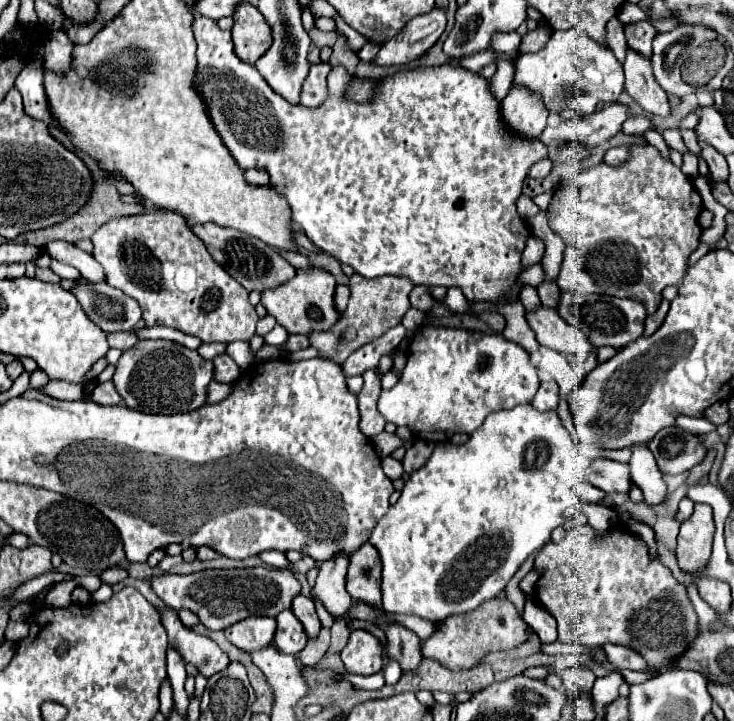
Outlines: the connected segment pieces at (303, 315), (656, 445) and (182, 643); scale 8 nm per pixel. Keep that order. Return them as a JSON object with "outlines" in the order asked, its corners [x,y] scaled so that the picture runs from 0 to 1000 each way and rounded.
{"outlines":[[[[417,372],[406,374],[406,380],[387,397],[376,402],[362,402],[357,408],[357,422],[368,438],[376,441],[381,452],[387,452],[395,463],[414,463],[420,460],[444,460],[463,444],[463,433],[458,433],[455,422],[455,402],[458,388],[452,380],[436,374],[436,372]]],[[[913,591],[896,599],[896,605],[883,616],[891,630],[902,657],[926,657],[943,652],[962,632],[962,619],[954,602],[932,596],[926,591]]],[[[221,849],[221,865],[229,877],[232,896],[245,904],[253,921],[267,924],[278,940],[286,940],[294,932],[305,932],[305,926],[311,926],[311,910],[297,899],[297,893],[256,874],[237,849]]]]}

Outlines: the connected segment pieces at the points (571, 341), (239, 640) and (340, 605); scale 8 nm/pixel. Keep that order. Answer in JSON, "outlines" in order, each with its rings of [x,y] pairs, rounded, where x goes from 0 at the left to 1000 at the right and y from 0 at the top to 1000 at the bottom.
{"outlines":[[[[744,424],[725,436],[717,436],[717,441],[738,480],[763,488],[779,510],[796,510],[796,499],[807,491],[809,483],[807,477],[801,477],[801,469],[787,455],[779,455],[779,449],[763,444],[763,438]]],[[[343,854],[335,860],[327,860],[305,874],[305,882],[327,902],[346,904],[365,893],[371,893],[376,877],[376,860],[360,857],[360,854]]],[[[466,768],[458,771],[455,777],[439,779],[431,810],[422,818],[422,827],[433,832],[452,857],[474,854],[474,846],[480,840],[480,829],[469,816],[471,788],[474,788],[474,774]]]]}

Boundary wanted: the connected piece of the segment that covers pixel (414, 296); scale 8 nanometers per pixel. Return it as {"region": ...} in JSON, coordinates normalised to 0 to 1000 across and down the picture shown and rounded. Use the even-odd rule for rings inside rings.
{"region":[[[564,397],[564,402],[559,405],[559,422],[572,433],[583,433],[591,422],[591,413],[583,408],[580,397]]]}

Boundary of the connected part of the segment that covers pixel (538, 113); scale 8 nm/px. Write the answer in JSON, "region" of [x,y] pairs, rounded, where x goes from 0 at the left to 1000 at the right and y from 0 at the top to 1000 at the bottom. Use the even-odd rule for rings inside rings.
{"region":[[[698,122],[684,139],[681,155],[692,178],[708,183],[708,189],[733,191],[744,178],[747,153],[736,144],[736,136],[717,122]]]}

